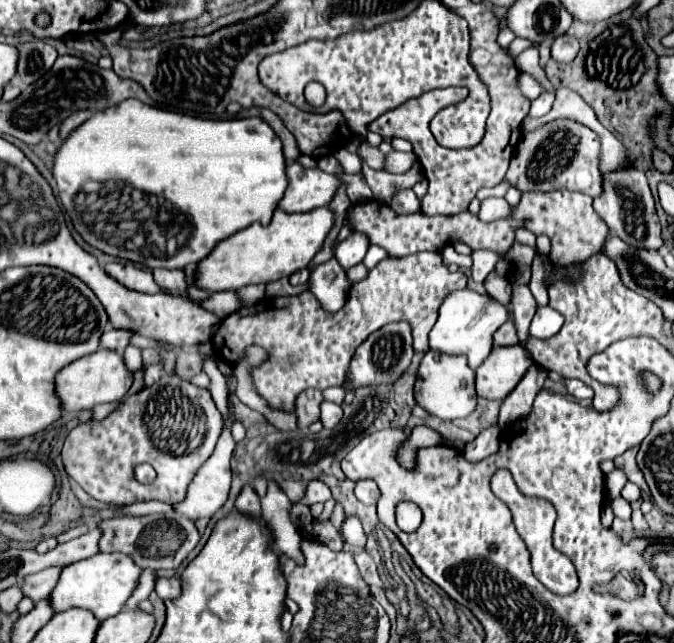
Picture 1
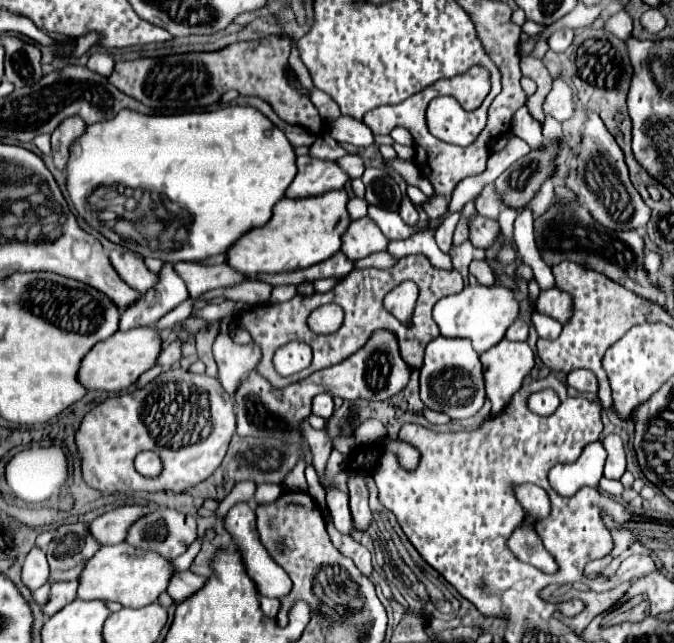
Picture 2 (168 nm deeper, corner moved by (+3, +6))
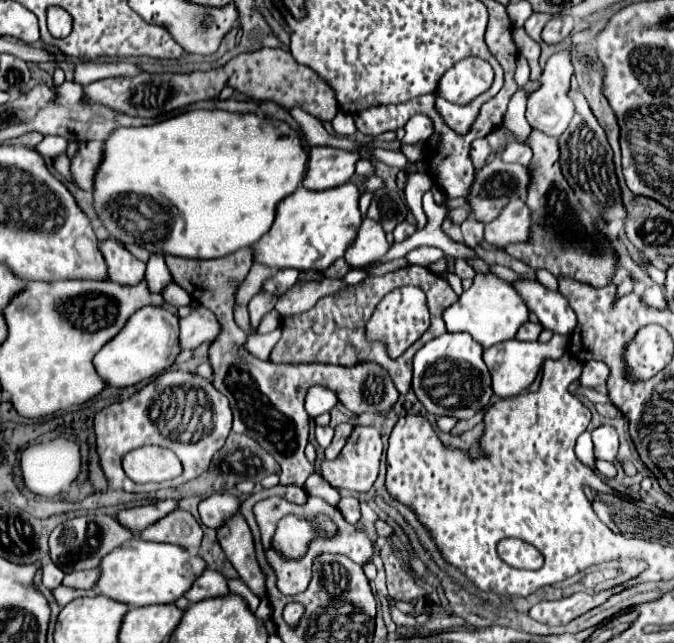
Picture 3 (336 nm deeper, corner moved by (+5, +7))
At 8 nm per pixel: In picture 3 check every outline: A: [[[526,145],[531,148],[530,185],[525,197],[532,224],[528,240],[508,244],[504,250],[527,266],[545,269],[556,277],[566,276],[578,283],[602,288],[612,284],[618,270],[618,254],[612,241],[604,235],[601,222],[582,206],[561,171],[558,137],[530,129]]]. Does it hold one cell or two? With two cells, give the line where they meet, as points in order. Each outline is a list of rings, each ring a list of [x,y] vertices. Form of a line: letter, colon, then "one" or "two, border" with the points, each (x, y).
A: one

